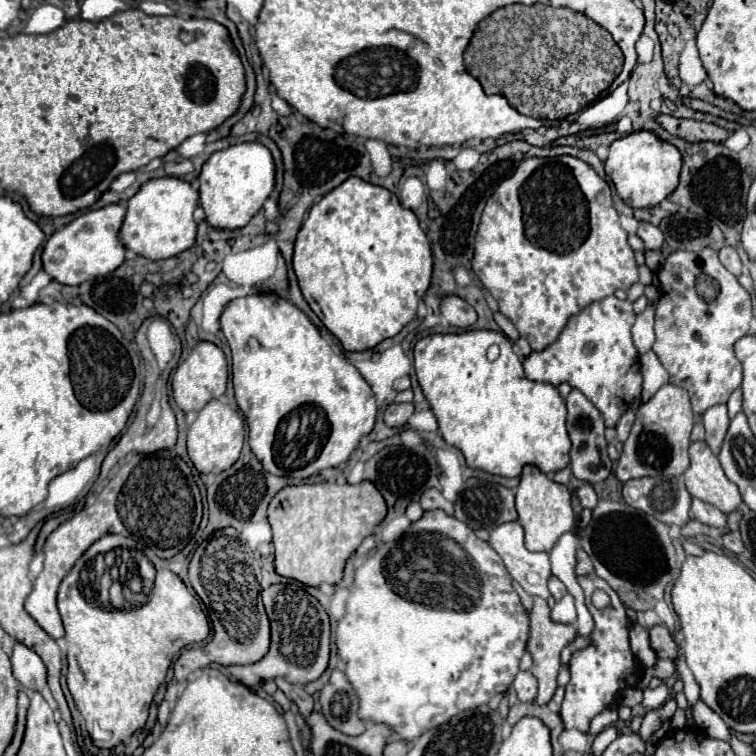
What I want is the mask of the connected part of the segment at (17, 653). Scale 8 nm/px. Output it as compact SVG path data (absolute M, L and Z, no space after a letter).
M17 641L13 645L11 663L13 663L13 675L23 687L29 687L33 691L43 689L43 685L47 683L47 669L33 649Z

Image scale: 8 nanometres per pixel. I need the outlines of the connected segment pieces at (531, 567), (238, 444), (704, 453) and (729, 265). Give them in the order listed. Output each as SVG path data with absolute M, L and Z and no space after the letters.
M519 521L503 523L493 529L489 545L503 559L509 575L529 593L547 599L547 579L551 575L549 555L529 551L523 543L523 527Z
M213 399L199 411L199 417L189 427L187 451L189 451L193 465L201 473L221 473L239 459L243 441L245 441L245 423L243 423L241 415L237 411L233 411L229 405Z
M695 441L689 447L691 465L685 471L685 485L689 493L705 503L713 503L723 513L731 513L741 503L741 493L735 483L731 483L719 459L711 453L705 441Z
M723 247L721 251L719 251L719 259L721 259L721 263L725 265L725 269L727 271L731 271L733 275L741 275L741 259L739 259L739 255L737 255L737 251L733 249L733 247Z

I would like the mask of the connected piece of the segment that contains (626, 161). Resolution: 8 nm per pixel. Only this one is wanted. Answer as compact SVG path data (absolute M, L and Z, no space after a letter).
M635 131L623 139L617 139L609 147L609 157L605 161L605 173L613 181L619 197L635 209L655 207L667 199L679 183L681 153L675 145L661 141L651 131Z

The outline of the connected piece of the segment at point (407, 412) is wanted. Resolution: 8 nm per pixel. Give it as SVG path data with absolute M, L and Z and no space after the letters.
M391 403L391 405L387 407L387 411L385 411L385 423L387 423L389 427L403 429L403 427L407 425L409 417L413 415L413 411L415 411L413 403L401 403L401 405Z

